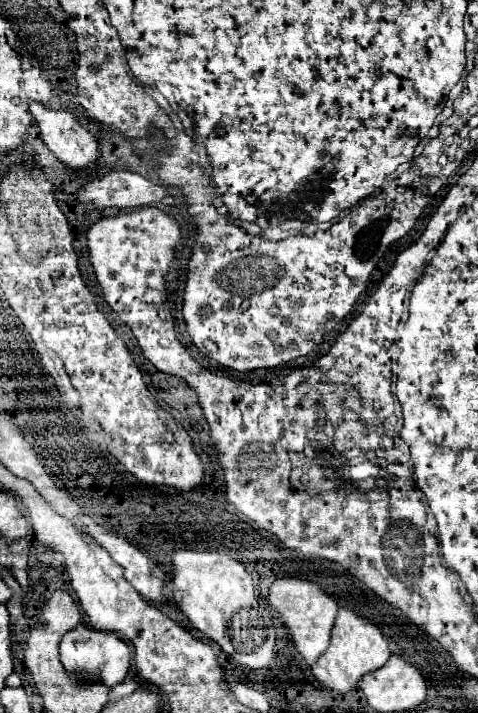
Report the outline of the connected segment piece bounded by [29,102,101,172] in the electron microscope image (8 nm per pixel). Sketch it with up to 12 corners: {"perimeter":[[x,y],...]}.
{"perimeter":[[31,102],[43,142],[65,166],[85,172],[99,142],[73,114]]}

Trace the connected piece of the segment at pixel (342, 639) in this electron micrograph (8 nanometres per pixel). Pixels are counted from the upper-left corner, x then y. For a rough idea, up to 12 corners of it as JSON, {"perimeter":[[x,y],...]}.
{"perimeter":[[339,610],[311,672],[337,694],[391,652],[373,622]]}

